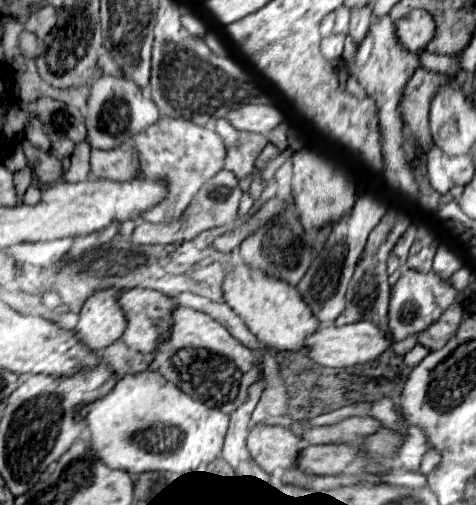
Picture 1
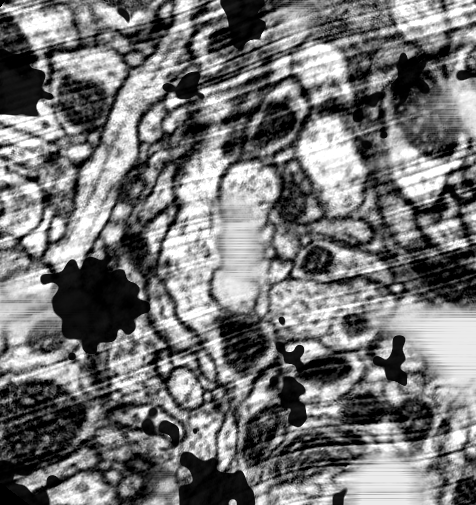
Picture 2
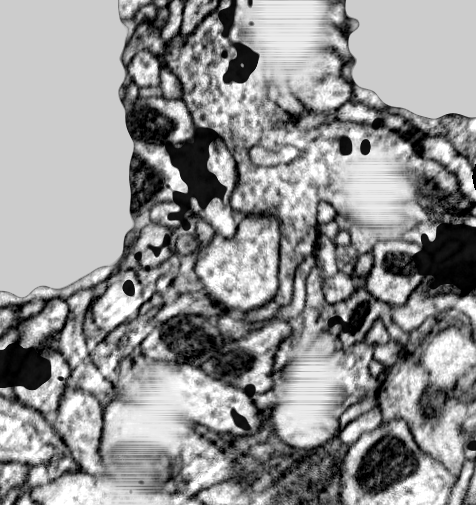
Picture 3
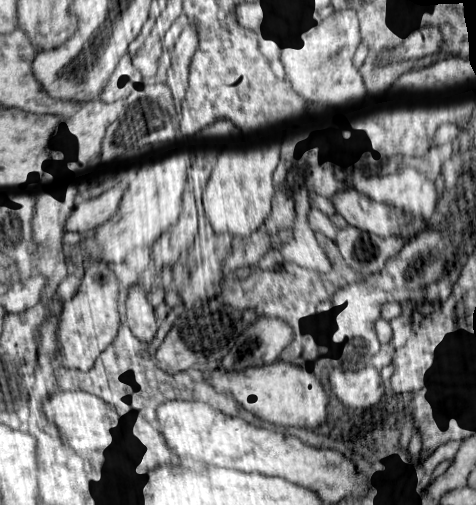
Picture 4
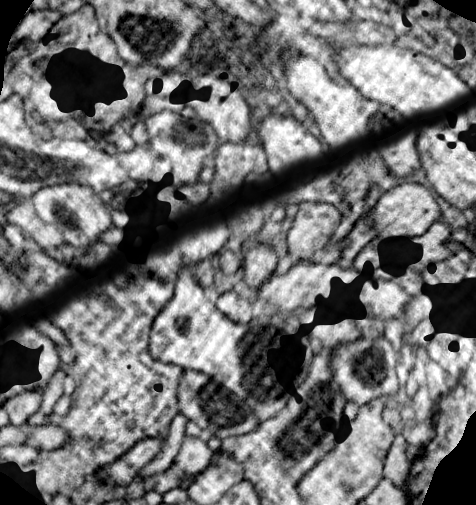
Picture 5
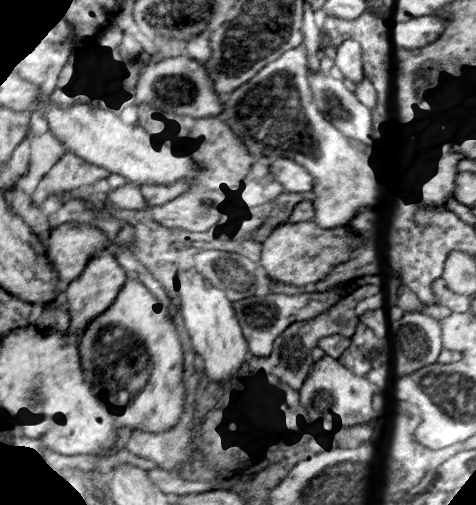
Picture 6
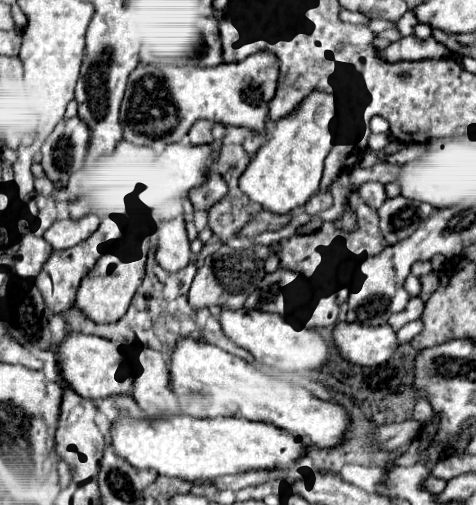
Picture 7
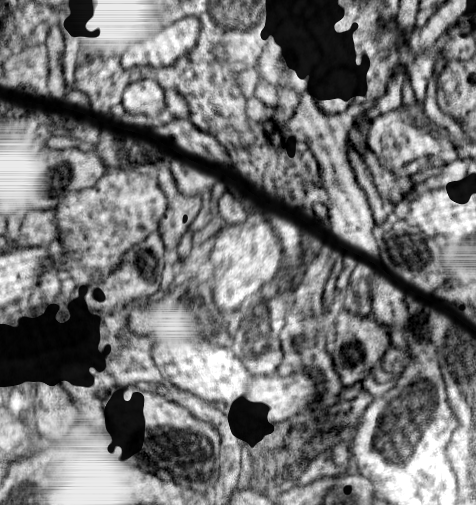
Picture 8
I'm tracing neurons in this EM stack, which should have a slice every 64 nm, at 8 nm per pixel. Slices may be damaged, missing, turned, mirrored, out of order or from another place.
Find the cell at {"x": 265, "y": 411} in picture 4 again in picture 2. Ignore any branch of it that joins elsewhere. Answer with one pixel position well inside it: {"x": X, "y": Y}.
{"x": 338, "y": 172}

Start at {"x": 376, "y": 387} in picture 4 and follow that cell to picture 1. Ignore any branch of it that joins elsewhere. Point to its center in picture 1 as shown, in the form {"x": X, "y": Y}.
{"x": 354, "y": 344}

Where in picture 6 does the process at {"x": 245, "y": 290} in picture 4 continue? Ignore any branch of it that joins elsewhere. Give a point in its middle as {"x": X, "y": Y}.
{"x": 291, "y": 359}

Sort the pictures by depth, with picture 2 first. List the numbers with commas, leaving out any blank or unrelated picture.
2, 8, 1, 6, 3, 5, 7, 4

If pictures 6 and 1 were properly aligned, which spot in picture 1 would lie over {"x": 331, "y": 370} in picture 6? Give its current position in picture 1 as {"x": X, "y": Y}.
{"x": 404, "y": 278}

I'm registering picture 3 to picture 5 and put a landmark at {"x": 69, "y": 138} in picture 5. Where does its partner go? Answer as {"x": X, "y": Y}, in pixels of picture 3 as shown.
{"x": 423, "y": 325}

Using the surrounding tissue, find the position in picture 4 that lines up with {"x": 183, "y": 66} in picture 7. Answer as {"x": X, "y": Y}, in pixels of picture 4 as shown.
{"x": 152, "y": 139}

